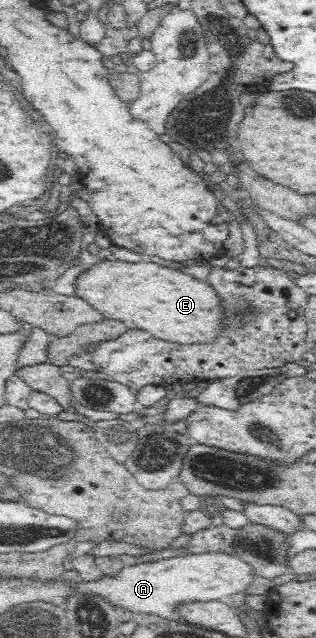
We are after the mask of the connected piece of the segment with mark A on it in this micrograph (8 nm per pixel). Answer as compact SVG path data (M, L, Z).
M205 551L201 554L173 556L172 558L165 558L155 560L153 562L143 562L135 566L123 566L117 578L101 577L100 580L92 582L85 582L81 579L73 581L79 582L79 587L85 591L93 591L103 595L114 606L127 608L133 612L135 616L154 617L159 616L161 622L174 619L172 614L172 606L177 601L227 601L230 597L239 592L244 593L253 578L255 578L255 567L248 564L241 555L237 553L227 553L227 551Z

